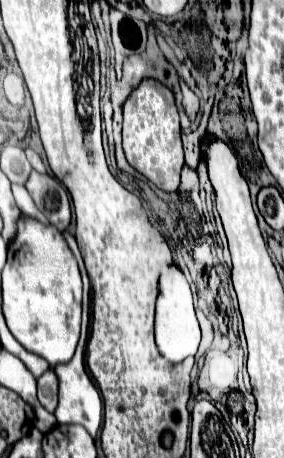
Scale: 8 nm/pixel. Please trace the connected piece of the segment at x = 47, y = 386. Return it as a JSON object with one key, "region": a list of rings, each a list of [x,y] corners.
{"region":[[[49,368],[45,374],[37,378],[37,396],[45,410],[55,412],[57,408],[57,374]]]}

